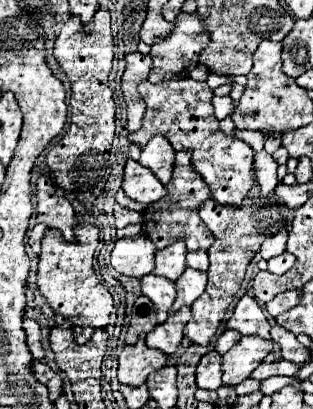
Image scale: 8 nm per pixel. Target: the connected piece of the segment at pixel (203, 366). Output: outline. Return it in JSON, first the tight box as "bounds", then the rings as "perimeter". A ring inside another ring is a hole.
{"bounds":[197,350,221,390],"perimeter":[[[211,350],[197,364],[197,386],[207,390],[217,390],[221,386],[221,354]]]}

